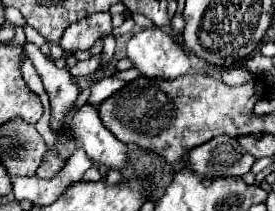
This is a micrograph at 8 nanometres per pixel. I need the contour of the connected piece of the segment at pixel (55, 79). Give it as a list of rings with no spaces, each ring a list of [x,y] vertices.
[[[26,44],[24,46],[28,52],[28,58],[34,62],[34,68],[38,70],[44,88],[50,96],[50,104],[52,104],[52,118],[50,118],[50,128],[54,134],[62,132],[62,122],[66,118],[66,114],[70,112],[70,108],[74,106],[80,88],[74,82],[74,76],[64,70],[64,68],[56,68],[42,52],[40,48],[36,48],[34,44]]]

